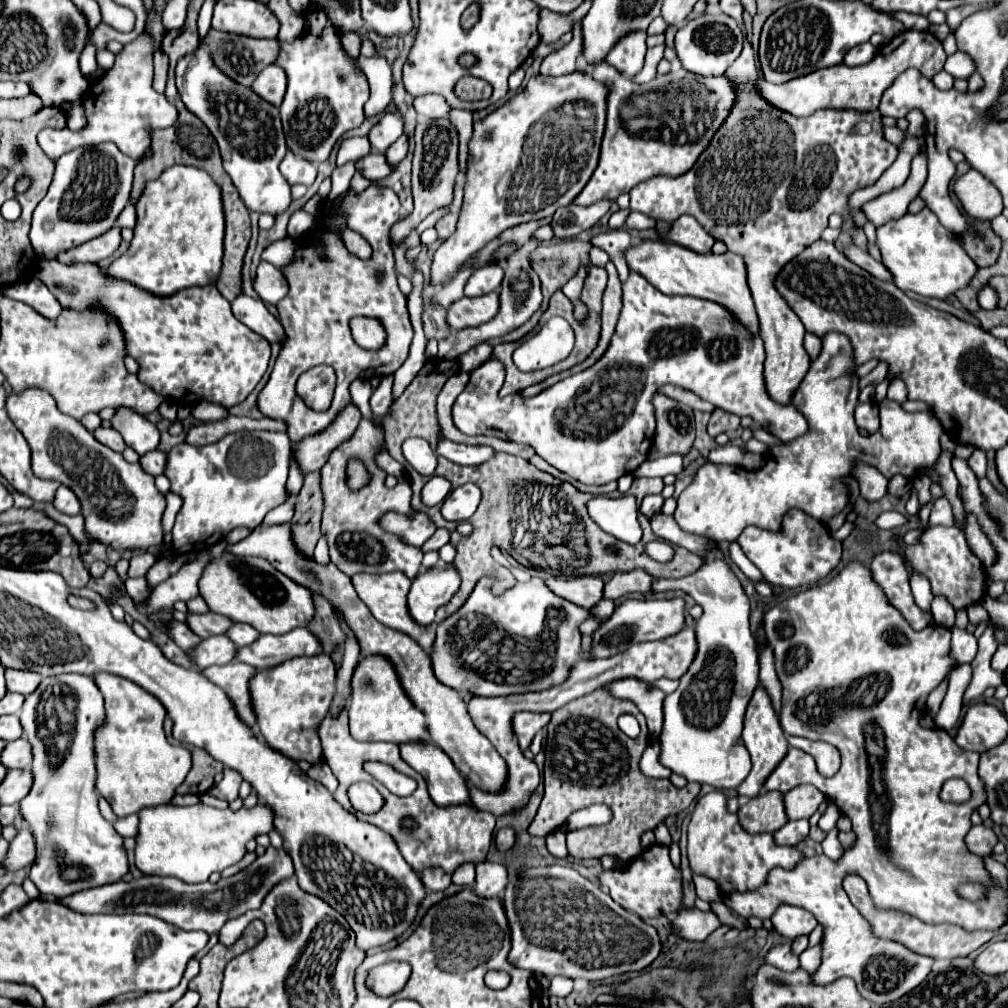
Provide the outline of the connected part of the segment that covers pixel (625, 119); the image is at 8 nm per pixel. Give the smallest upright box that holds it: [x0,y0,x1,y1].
[575,59,733,205]

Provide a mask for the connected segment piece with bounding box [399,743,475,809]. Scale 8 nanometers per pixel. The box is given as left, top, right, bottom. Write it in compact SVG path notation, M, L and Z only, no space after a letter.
M401 745L401 757L427 781L431 801L439 807L467 805L475 809L465 777L455 769L451 759L435 745Z

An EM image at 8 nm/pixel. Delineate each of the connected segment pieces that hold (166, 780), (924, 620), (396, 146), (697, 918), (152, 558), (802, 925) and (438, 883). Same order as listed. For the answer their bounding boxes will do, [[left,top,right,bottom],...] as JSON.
[[93,673,191,817],[871,551,933,631],[385,135,407,165],[671,907,719,941],[129,553,159,577],[771,905,817,941],[421,869,451,891]]

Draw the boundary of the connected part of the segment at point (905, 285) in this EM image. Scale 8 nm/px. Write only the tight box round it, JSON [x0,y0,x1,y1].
[877,207,977,299]

